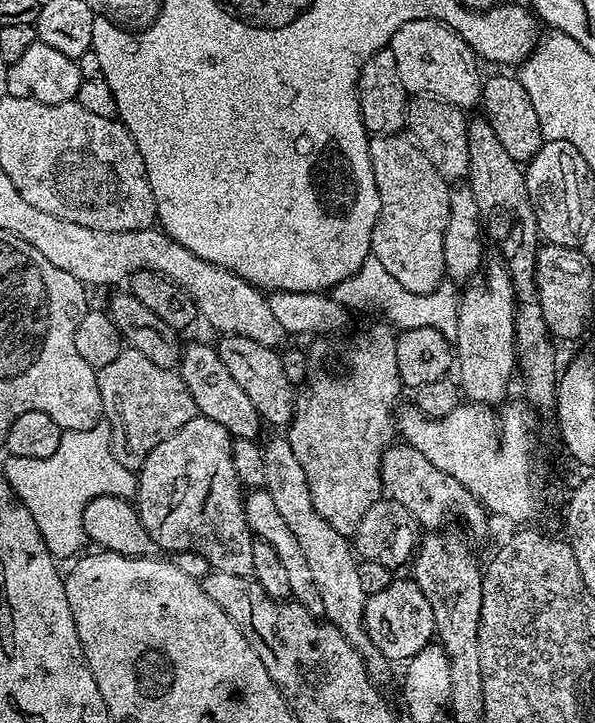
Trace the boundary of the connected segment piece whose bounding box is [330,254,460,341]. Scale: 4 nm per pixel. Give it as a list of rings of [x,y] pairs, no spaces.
[[[369,255],[366,262],[350,277],[343,280],[331,289],[330,297],[346,309],[373,308],[381,312],[383,319],[393,329],[403,330],[405,328],[433,328],[438,330],[446,339],[455,341],[458,330],[458,310],[460,301],[458,299],[458,288],[455,283],[445,282],[430,294],[414,294],[406,290],[391,274],[386,271],[386,266],[378,262],[378,258]]]

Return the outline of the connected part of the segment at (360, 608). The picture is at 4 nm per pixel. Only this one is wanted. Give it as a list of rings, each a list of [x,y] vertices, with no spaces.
[[[272,434],[268,441],[263,441],[262,466],[264,467],[264,488],[274,498],[274,507],[282,514],[286,526],[294,533],[298,546],[302,546],[302,554],[306,554],[306,562],[310,565],[314,586],[318,586],[318,594],[322,598],[323,619],[332,624],[358,650],[364,659],[368,677],[377,684],[387,685],[390,661],[382,655],[370,642],[364,629],[364,607],[368,595],[362,590],[362,581],[358,578],[358,560],[354,555],[353,545],[349,537],[344,536],[318,510],[314,510],[314,498],[310,498],[310,486],[306,482],[306,470],[302,470],[302,462],[294,458],[294,450],[290,446],[287,435]]]

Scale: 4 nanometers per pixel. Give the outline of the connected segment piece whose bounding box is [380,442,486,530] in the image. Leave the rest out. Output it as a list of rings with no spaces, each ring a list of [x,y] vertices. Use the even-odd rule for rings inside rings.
[[[403,442],[393,443],[384,451],[380,476],[384,482],[387,499],[398,502],[414,514],[417,524],[424,530],[440,530],[445,527],[448,516],[461,516],[472,528],[480,528],[484,524],[486,509],[476,497],[471,496],[458,482],[458,478],[450,478],[438,466],[433,466],[422,455],[422,450],[414,450],[414,446]]]

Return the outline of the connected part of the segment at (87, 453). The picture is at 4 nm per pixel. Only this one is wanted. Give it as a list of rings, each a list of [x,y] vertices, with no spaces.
[[[104,422],[90,426],[90,430],[64,432],[58,442],[58,450],[54,450],[50,458],[18,458],[5,455],[3,459],[2,475],[7,478],[8,484],[26,506],[26,510],[30,510],[30,518],[34,518],[34,523],[38,526],[38,534],[42,534],[42,542],[46,542],[46,550],[60,562],[68,559],[71,561],[81,551],[79,548],[84,542],[86,543],[83,510],[92,499],[102,495],[132,498],[136,494],[137,473],[133,469],[122,466],[122,462],[114,458],[112,432]]]

